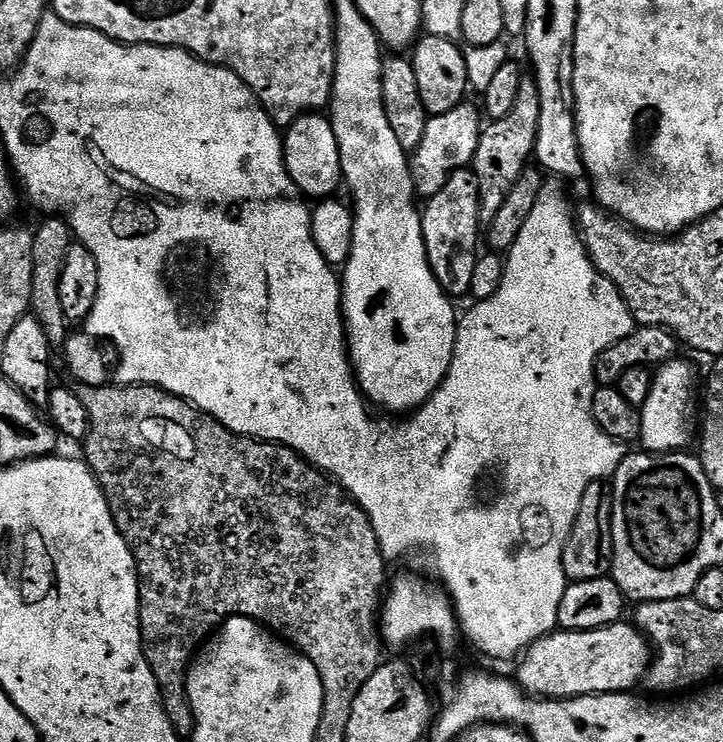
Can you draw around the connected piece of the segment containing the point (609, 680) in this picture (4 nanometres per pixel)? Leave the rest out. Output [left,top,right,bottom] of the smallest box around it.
[514,622,650,700]

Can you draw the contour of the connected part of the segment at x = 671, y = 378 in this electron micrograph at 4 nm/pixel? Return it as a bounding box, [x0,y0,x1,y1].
[638,362,698,452]

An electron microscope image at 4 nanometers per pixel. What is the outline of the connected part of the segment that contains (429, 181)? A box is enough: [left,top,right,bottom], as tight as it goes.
[410,102,482,198]

